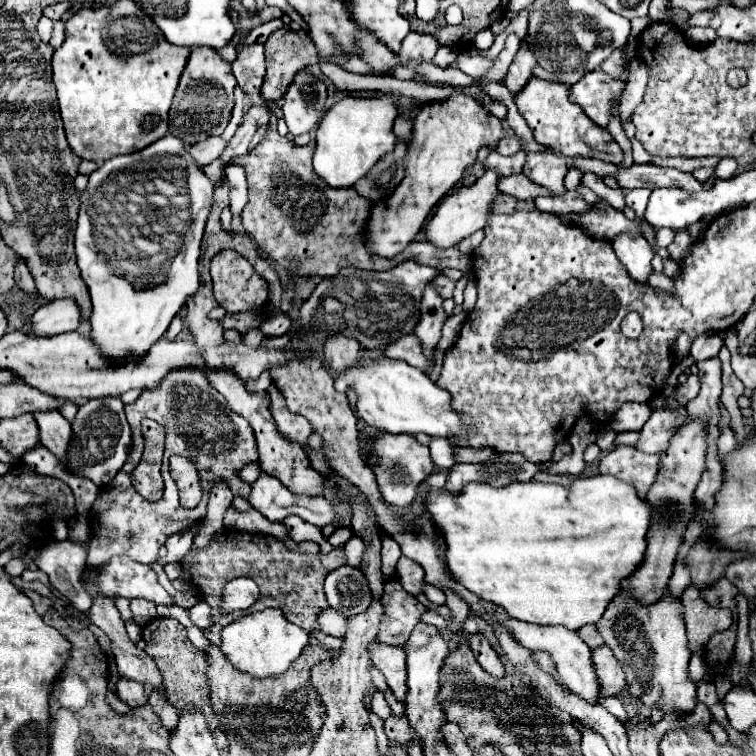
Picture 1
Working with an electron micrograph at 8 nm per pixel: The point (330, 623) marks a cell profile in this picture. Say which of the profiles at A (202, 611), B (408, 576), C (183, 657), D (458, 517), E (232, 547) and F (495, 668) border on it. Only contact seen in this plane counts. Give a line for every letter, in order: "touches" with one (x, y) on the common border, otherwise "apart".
A: apart
B: apart
C: apart
D: apart
E: touches (319, 615)
F: apart

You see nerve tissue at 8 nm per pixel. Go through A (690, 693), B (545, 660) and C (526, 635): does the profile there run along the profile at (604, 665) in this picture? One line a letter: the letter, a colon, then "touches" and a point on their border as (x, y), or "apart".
A: touches (617, 662)
B: apart
C: touches (595, 674)

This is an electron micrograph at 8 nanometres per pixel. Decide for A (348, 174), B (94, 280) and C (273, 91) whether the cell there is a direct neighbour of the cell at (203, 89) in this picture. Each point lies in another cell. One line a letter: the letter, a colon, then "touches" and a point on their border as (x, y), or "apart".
A: apart
B: touches (179, 138)
C: apart

